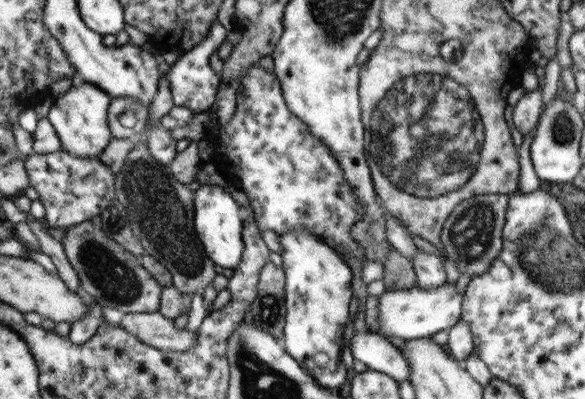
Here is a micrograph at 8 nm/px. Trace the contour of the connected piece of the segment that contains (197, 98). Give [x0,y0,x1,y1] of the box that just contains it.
[166,19,227,113]

